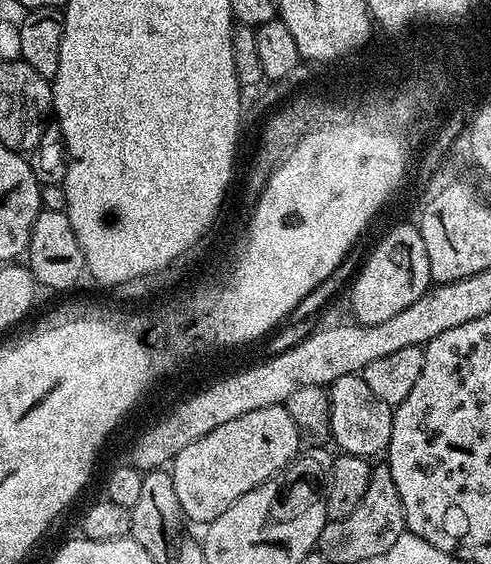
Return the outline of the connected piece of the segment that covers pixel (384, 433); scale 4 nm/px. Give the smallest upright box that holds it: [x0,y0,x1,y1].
[327,374,393,459]

